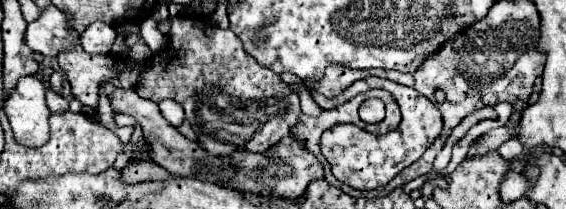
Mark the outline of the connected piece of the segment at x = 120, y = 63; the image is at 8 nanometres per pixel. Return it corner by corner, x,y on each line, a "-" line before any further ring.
81,44
61,52
57,60
67,74
73,98
93,110
99,106
99,88
105,82
119,78
127,66
127,58
118,56
117,60
112,54
92,56
81,48

